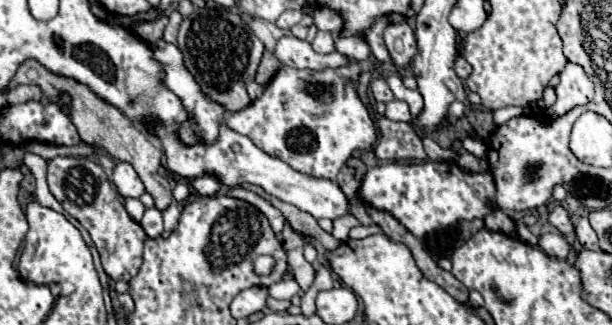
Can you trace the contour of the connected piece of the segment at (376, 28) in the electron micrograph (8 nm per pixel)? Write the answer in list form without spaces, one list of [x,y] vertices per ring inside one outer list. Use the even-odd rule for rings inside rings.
[[[384,16],[384,18],[378,18],[378,20],[366,30],[364,38],[366,38],[368,44],[370,44],[372,54],[374,54],[380,62],[390,64],[390,54],[388,54],[388,50],[386,50],[386,46],[384,46],[384,40],[382,40],[382,32],[384,32],[386,24],[388,24],[388,18],[386,18],[386,16]]]

